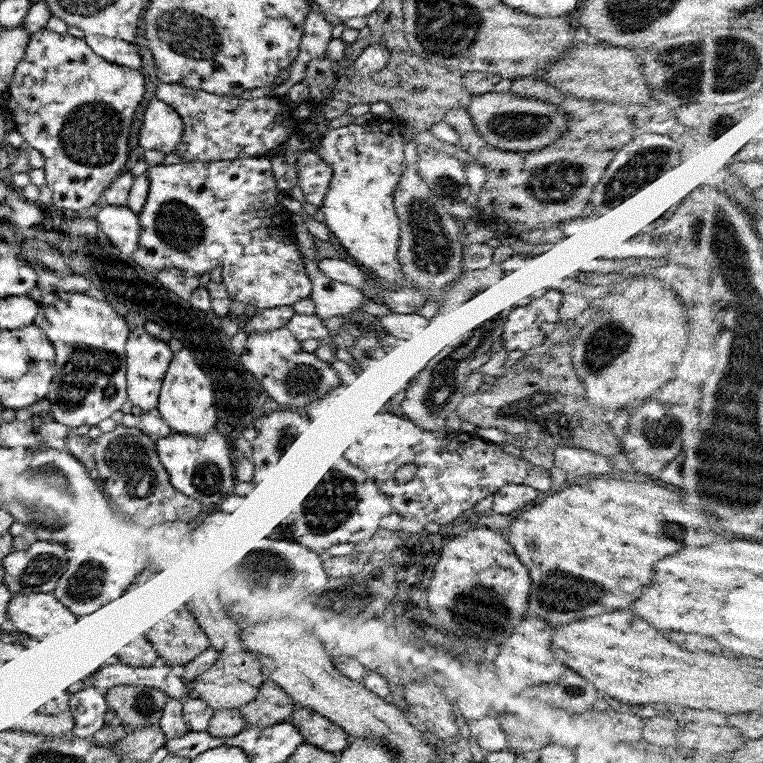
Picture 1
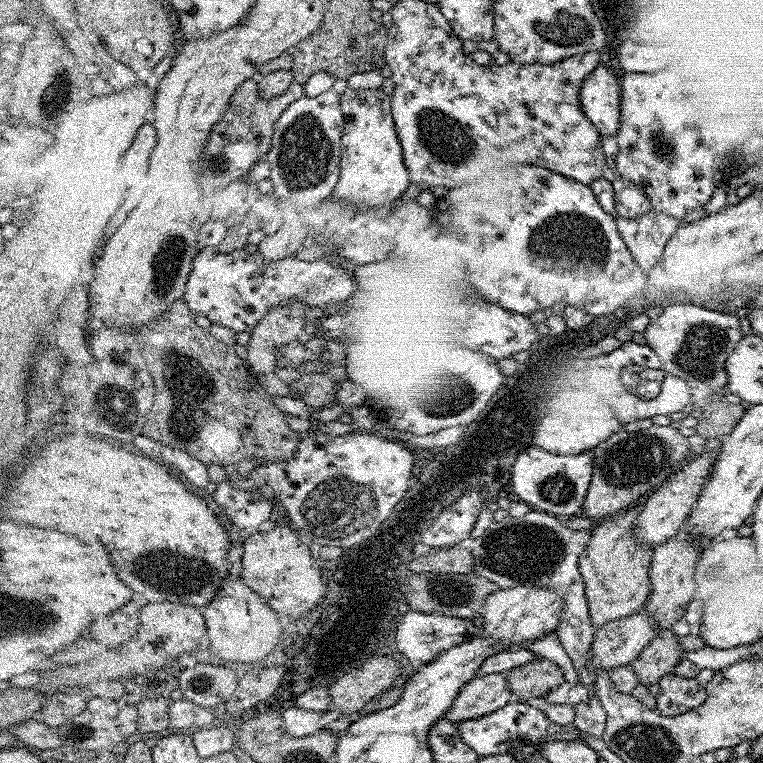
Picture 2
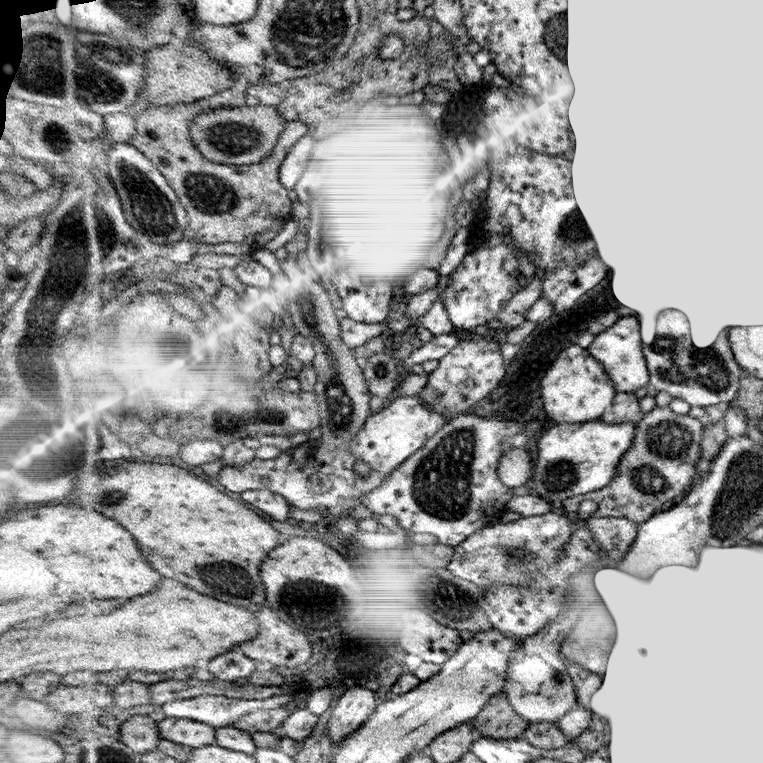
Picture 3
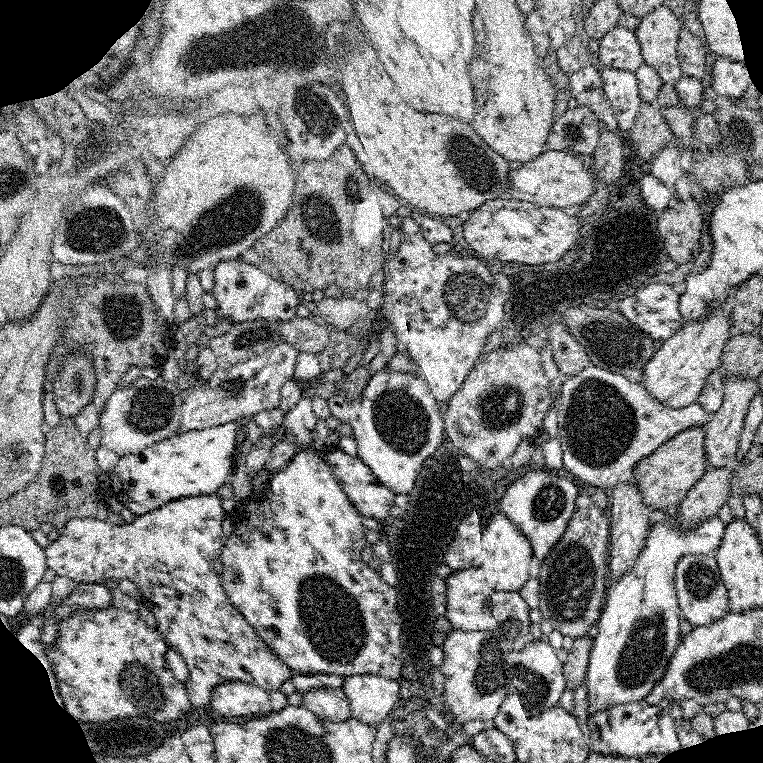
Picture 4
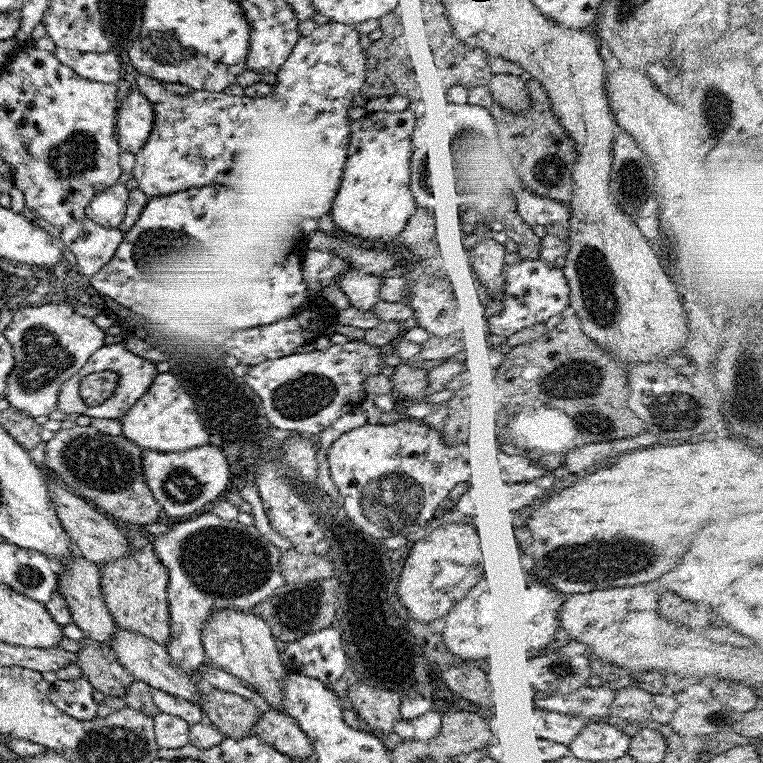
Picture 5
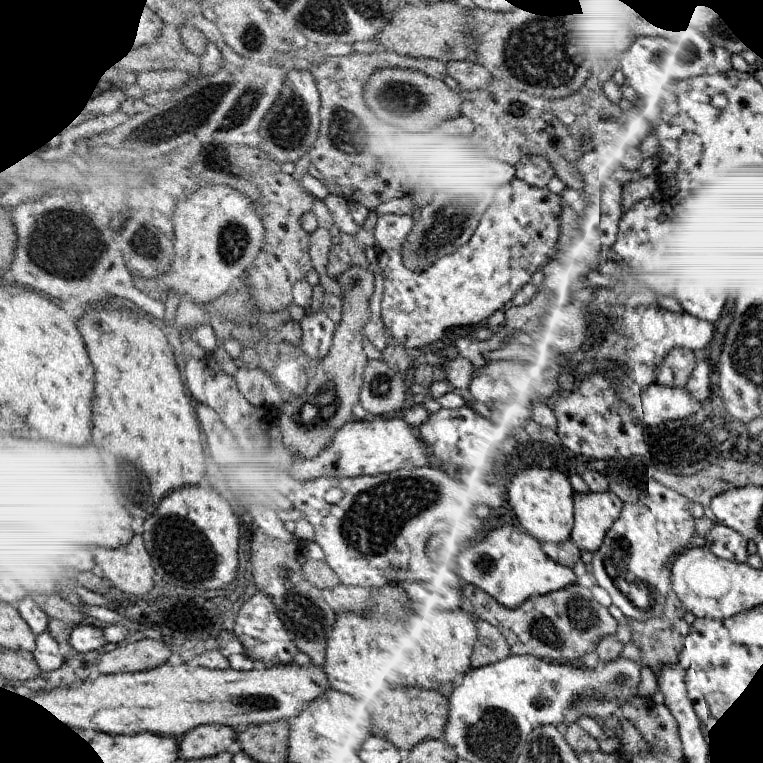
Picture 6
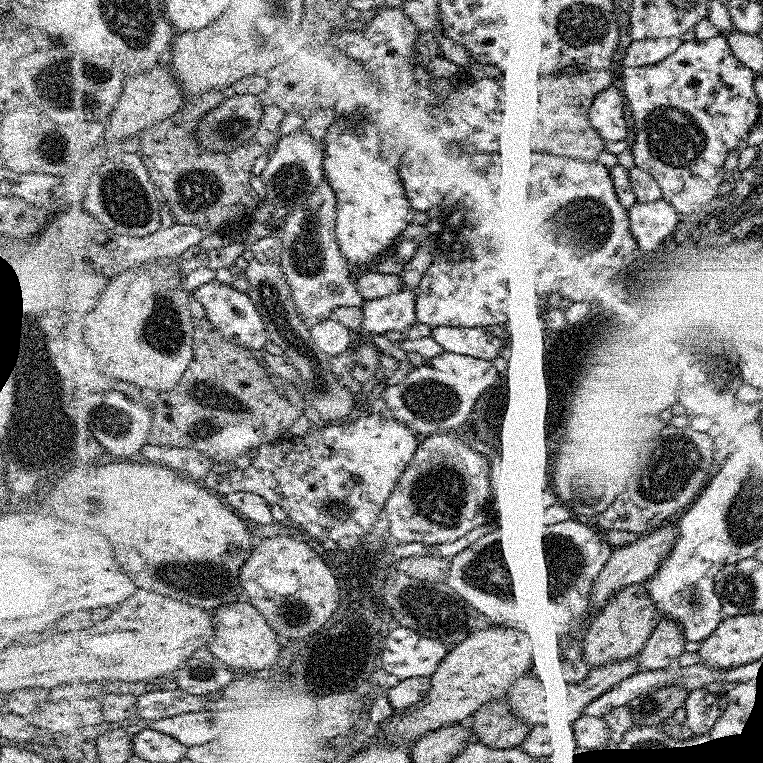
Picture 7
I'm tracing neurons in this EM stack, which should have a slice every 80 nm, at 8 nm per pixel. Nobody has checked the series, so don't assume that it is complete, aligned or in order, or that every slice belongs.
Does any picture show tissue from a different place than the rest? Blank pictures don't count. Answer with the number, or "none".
none

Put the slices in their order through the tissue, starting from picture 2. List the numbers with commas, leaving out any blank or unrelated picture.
2, 5, 4, 7, 1, 3, 6

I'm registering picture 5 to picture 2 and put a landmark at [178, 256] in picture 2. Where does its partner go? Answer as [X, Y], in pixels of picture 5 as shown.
[582, 270]

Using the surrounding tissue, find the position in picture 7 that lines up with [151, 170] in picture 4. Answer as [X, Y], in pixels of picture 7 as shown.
[98, 268]

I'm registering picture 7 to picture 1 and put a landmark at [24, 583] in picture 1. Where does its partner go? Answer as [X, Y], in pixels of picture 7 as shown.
[755, 608]

